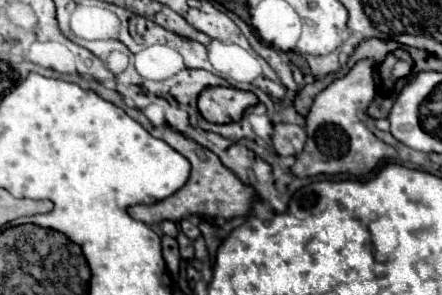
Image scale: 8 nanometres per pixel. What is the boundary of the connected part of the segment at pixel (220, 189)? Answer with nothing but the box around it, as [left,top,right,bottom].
[128,127,256,225]

